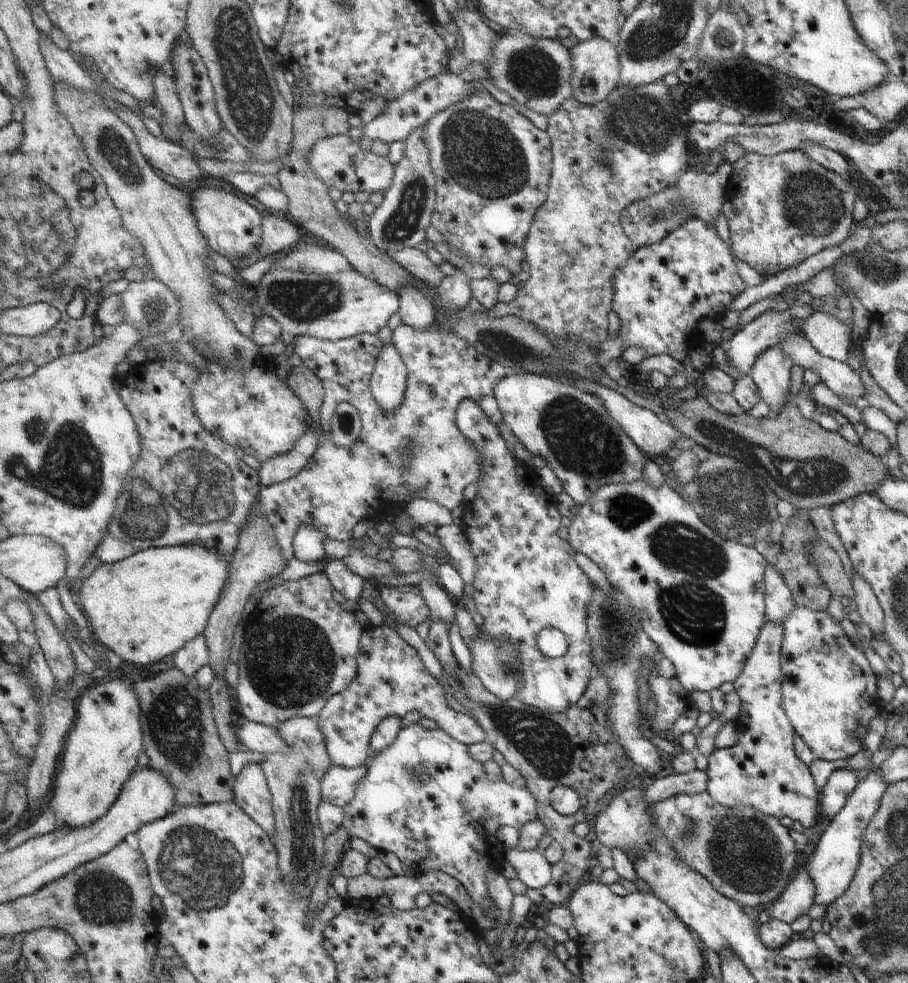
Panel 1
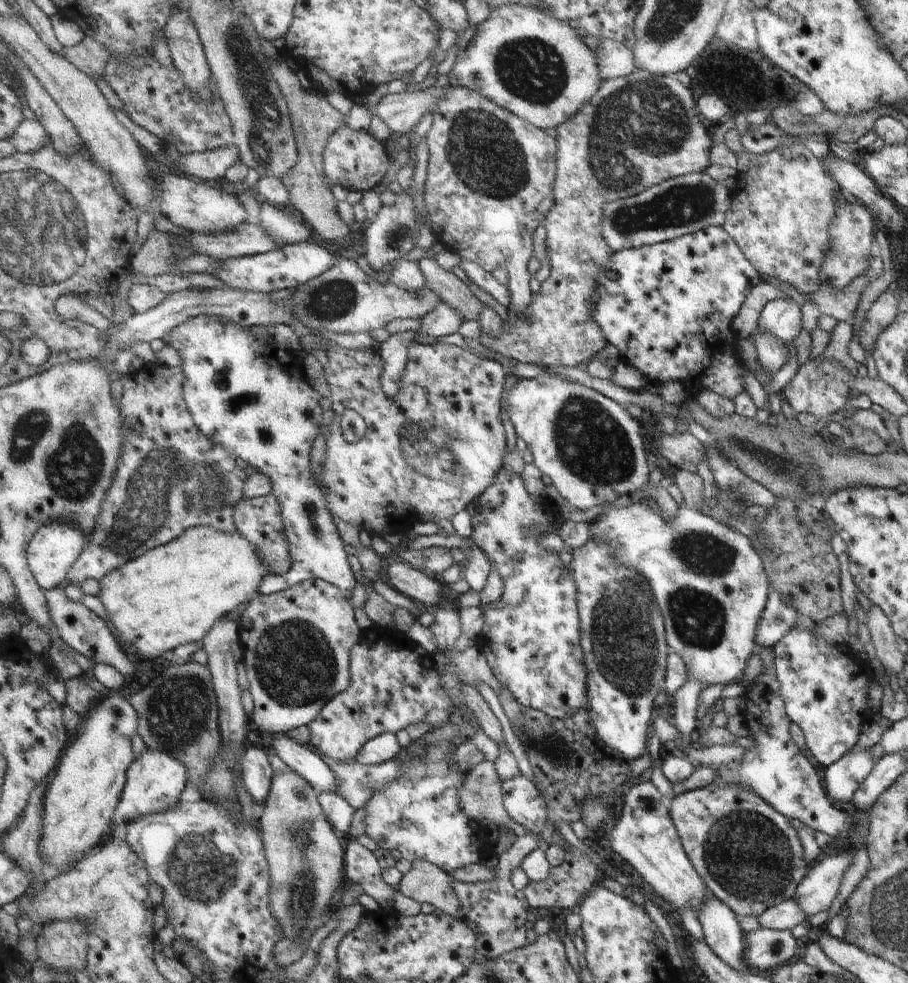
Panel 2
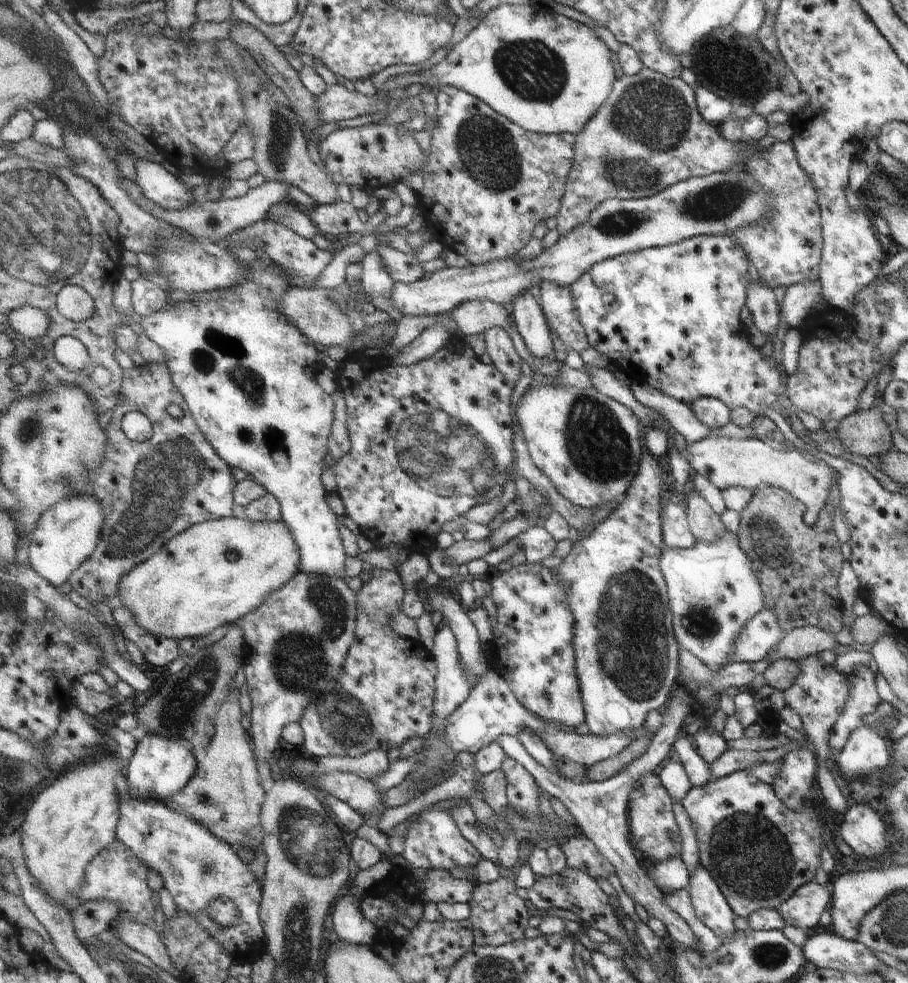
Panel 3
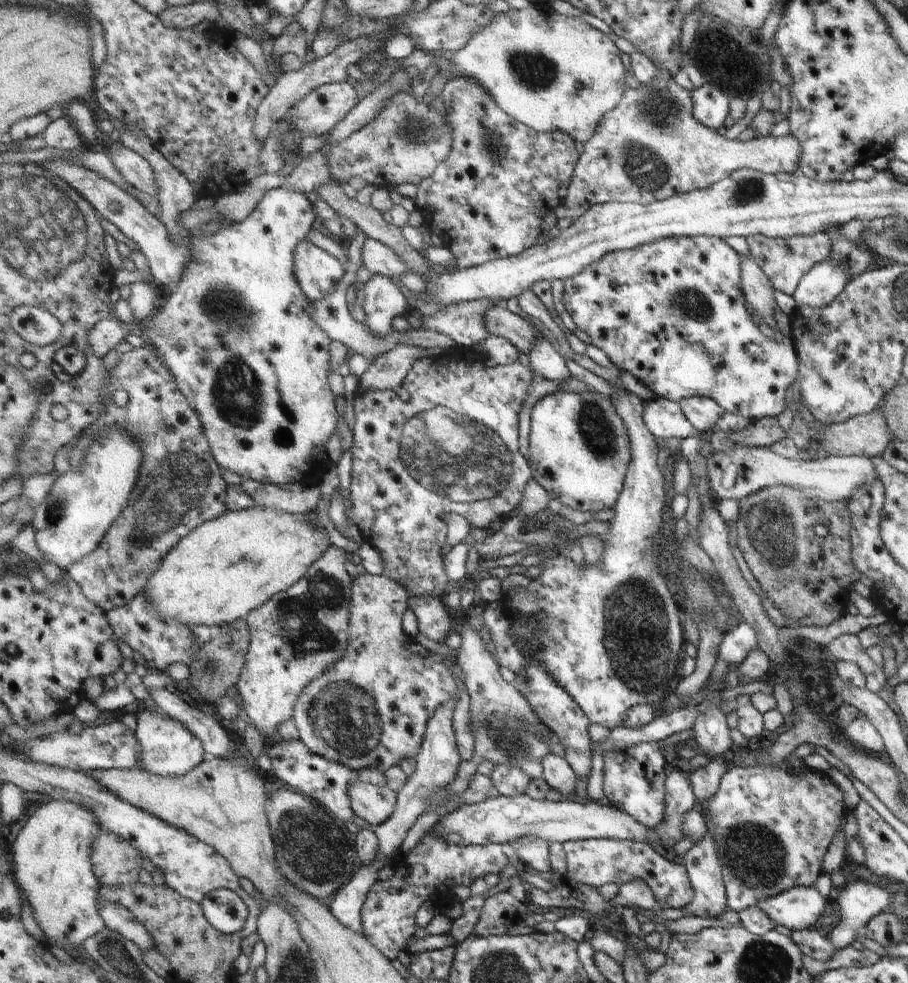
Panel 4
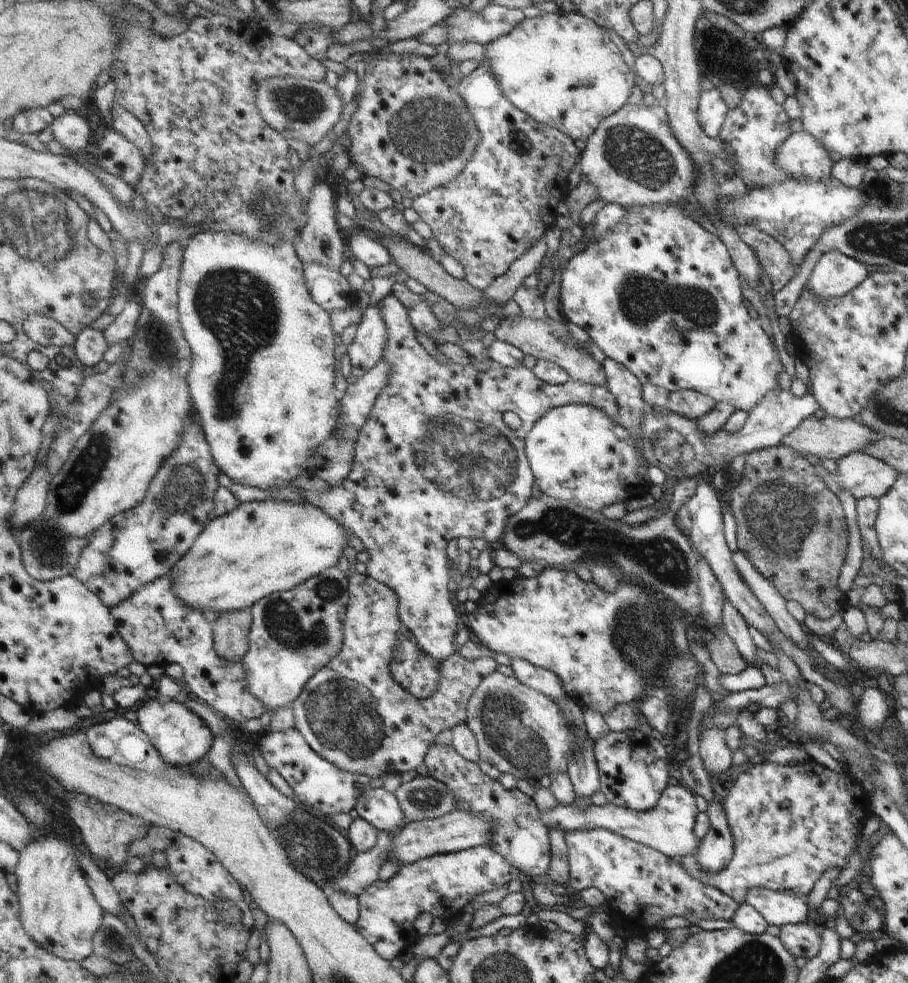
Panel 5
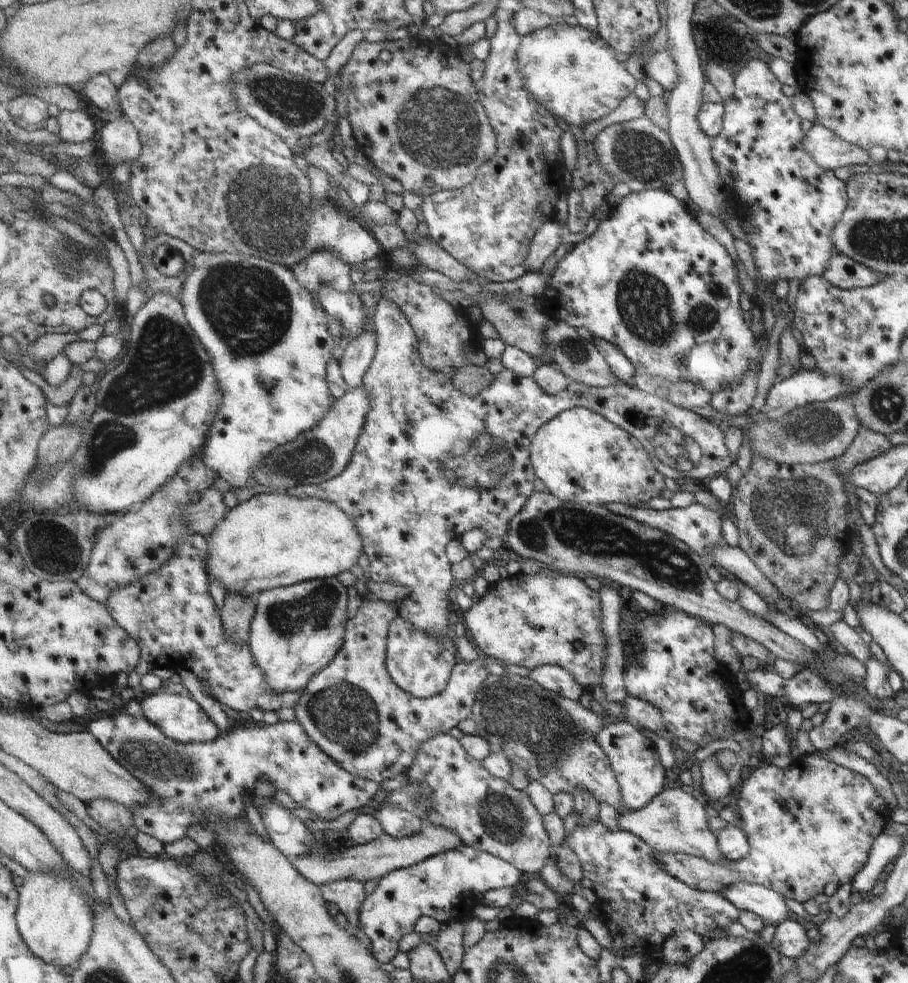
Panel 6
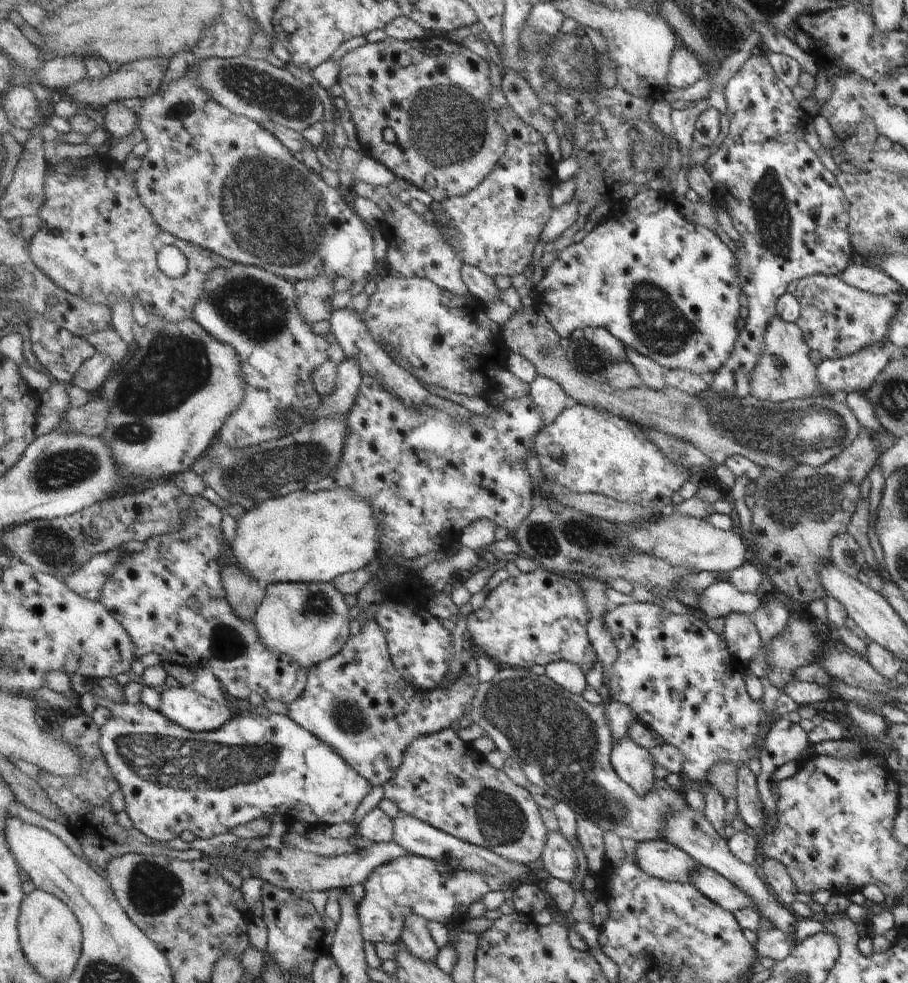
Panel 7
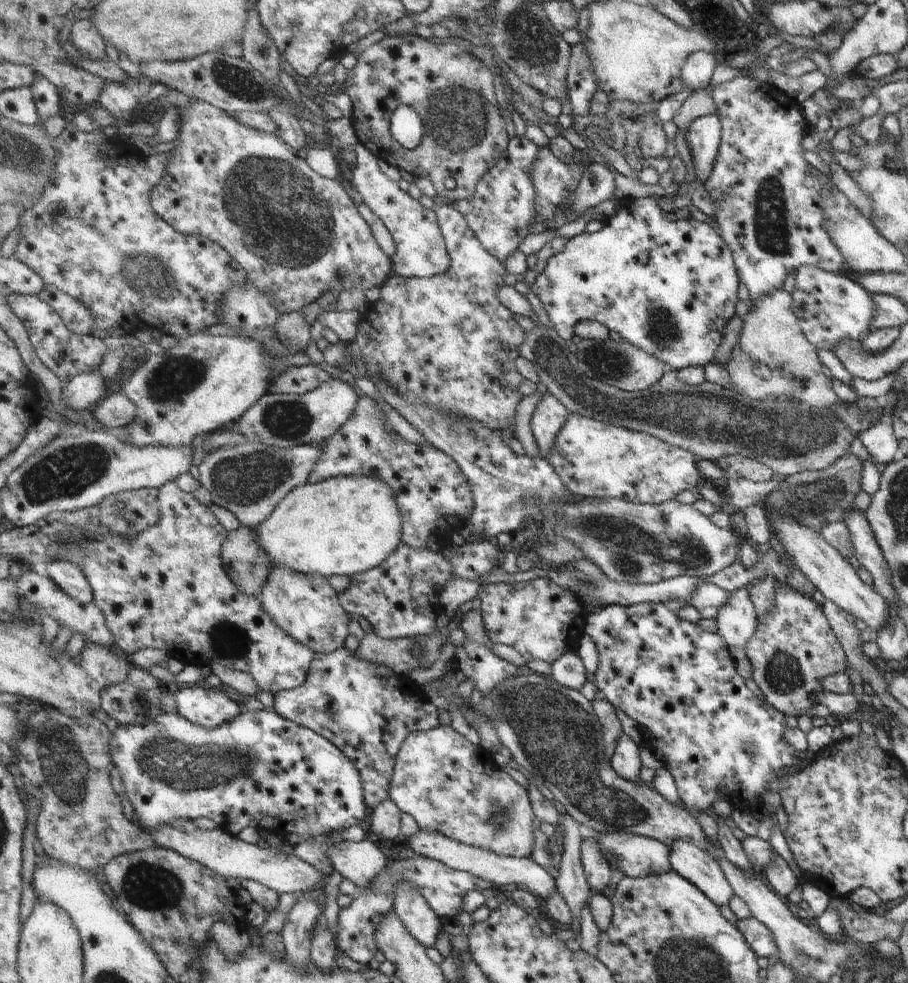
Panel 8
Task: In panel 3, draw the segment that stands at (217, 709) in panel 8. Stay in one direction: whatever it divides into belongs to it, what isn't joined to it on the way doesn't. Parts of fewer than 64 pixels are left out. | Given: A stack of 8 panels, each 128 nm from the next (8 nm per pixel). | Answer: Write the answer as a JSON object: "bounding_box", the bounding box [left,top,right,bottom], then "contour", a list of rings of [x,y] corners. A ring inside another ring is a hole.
{"bounding_box":[127,731,199,801],"contour":[[[141,731],[140,744],[128,761],[127,779],[128,794],[133,801],[169,801],[181,793],[185,786],[196,776],[199,762],[194,758],[191,744],[184,738],[175,741],[158,735]]]}

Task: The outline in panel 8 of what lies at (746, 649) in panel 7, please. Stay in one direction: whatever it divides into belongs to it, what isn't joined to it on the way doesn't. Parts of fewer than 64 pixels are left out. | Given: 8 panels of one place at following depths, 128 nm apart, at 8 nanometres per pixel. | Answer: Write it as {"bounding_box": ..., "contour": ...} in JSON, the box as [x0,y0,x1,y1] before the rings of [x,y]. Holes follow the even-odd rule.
{"bounding_box":[715,587,757,649],"contour":[[[742,587],[730,593],[728,602],[715,618],[716,634],[721,636],[729,648],[743,649],[746,641],[754,636],[757,622],[746,588]]]}

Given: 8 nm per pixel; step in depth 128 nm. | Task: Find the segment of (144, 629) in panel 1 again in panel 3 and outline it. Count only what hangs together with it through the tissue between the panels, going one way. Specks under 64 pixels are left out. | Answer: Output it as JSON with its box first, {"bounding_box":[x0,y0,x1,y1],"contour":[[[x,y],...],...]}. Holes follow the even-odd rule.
{"bounding_box":[118,516,300,641],"contour":[[[235,516],[229,519],[214,519],[197,524],[185,530],[182,534],[177,534],[172,541],[167,542],[167,544],[165,544],[165,546],[163,546],[154,556],[151,556],[134,570],[131,570],[131,572],[123,577],[118,583],[119,602],[132,612],[136,622],[142,628],[145,628],[151,635],[174,639],[175,641],[181,641],[185,638],[197,639],[206,634],[211,634],[215,628],[219,628],[221,625],[238,623],[242,617],[254,612],[261,604],[265,603],[265,600],[274,591],[286,586],[298,573],[300,573],[299,560],[300,555],[298,547],[288,527],[282,524],[281,518],[278,519],[278,522],[262,521],[257,523],[250,522],[247,518],[235,518]]]}

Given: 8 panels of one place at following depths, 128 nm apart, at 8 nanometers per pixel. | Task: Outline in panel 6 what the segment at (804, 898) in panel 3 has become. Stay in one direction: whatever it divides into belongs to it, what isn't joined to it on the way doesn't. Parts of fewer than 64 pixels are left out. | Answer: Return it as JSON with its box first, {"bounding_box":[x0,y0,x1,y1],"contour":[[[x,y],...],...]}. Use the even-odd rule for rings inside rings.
{"bounding_box":[719,882,794,925],"contour":[[[731,882],[719,892],[719,896],[723,896],[737,910],[752,912],[765,922],[775,922],[778,925],[785,918],[794,918],[785,904],[785,899],[761,885]]]}

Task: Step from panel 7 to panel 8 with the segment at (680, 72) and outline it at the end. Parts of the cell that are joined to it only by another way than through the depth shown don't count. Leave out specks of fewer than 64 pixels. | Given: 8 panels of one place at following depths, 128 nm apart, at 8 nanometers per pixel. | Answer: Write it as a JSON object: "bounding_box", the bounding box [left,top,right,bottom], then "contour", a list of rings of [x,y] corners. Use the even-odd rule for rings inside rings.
{"bounding_box":[681,51,715,92],"contour":[[[694,51],[681,68],[681,81],[685,90],[693,92],[705,89],[715,67],[714,57],[711,53]]]}

